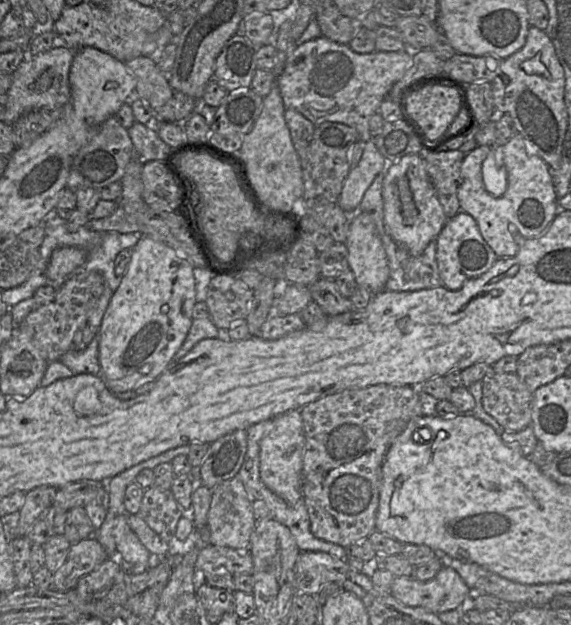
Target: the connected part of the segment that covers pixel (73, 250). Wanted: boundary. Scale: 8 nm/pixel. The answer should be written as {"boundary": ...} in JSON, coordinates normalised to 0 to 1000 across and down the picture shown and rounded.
{"boundary":[[[107,395],[96,398],[81,429],[84,456],[98,464],[126,442],[128,434],[144,426],[152,414],[152,403],[138,395]]]}

